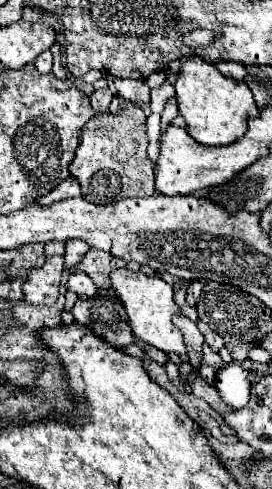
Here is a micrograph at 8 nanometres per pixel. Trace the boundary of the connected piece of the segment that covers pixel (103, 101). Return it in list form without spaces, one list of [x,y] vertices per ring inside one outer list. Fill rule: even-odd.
[[[108,88],[104,90],[94,90],[90,94],[90,104],[96,112],[108,112],[108,106],[110,106],[110,100],[112,100],[112,92]]]

